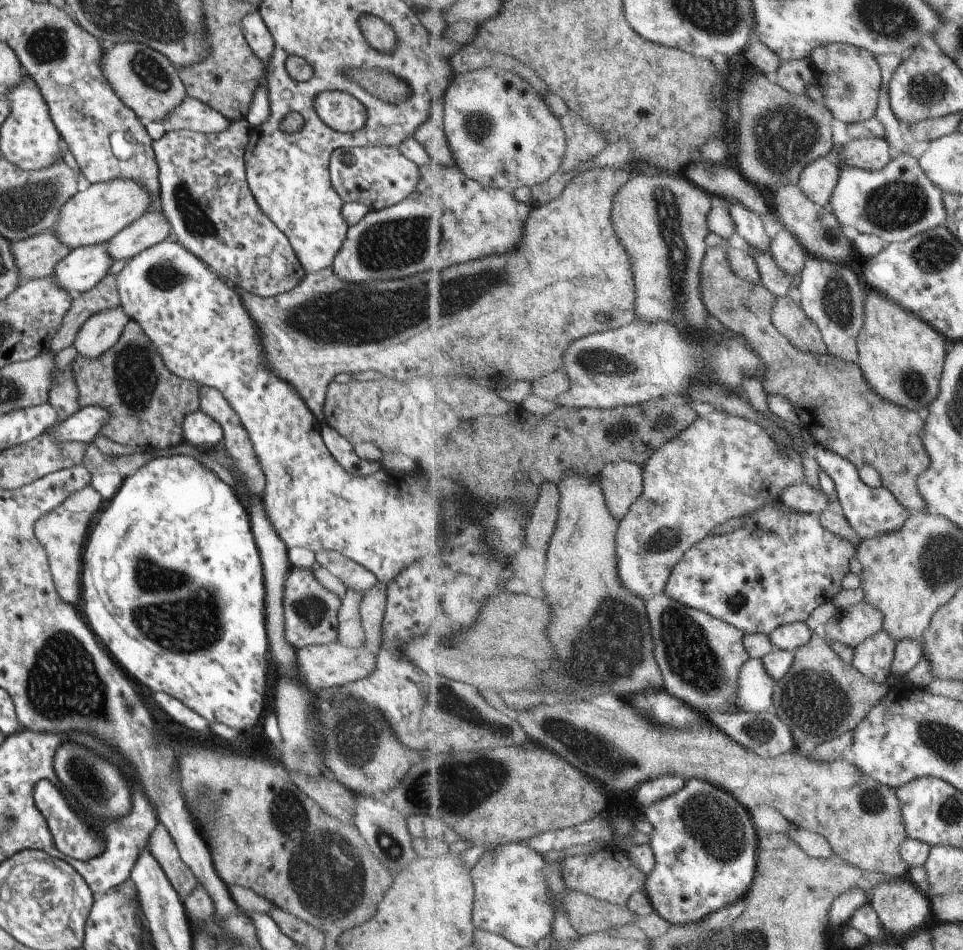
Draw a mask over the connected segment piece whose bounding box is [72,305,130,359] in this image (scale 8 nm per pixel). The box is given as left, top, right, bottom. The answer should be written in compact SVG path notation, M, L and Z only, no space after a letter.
M121 305L92 314L75 334L72 345L78 355L96 359L120 337L130 318Z

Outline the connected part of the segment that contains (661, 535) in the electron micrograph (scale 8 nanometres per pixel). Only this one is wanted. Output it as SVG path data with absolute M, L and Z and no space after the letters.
M719 409L706 410L705 413L701 412L701 416L693 424L684 428L681 434L678 434L674 439L671 439L668 443L659 447L643 464L643 469L644 491L639 497L639 500L635 502L632 509L627 513L627 516L620 521L620 529L618 530L618 567L620 568L622 583L631 592L637 593L638 596L642 596L645 600L664 592L673 569L681 562L685 553L687 553L692 546L700 543L705 537L713 534L715 526L725 524L727 520L745 518L747 515L752 515L754 512L760 511L767 505L773 505L774 503L779 504L785 489L793 485L803 485L806 483L805 480L807 480L807 478L805 478L803 462L801 462L801 458L799 458L799 454L797 454L796 451L784 451L780 449L777 440L757 421L752 421L745 417L738 417L737 415L732 415L727 411Z

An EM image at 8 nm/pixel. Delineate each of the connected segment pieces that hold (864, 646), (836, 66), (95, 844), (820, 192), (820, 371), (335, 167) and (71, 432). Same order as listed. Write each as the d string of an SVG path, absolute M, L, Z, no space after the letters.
M881 629L854 649L854 665L870 680L885 683L892 674L897 640Z
M833 43L817 47L811 52L815 78L824 88L824 103L834 118L850 125L867 122L877 114L881 98L881 70L874 54L847 43Z
M46 780L37 782L32 789L32 798L37 810L41 812L42 817L45 819L49 832L53 837L54 845L61 854L74 859L85 860L103 850L103 844L97 834L81 822L81 818L69 807L69 804L63 798L63 794L58 792L51 783Z
M832 156L818 158L800 174L799 185L813 202L831 208L832 194L838 183L839 168Z
M708 248L704 260L704 266L700 270L700 291L708 312L717 318L723 328L745 337L746 341L760 354L762 363L768 372L761 378L763 390L767 397L769 394L787 395L796 406L802 426L814 436L817 443L828 449L834 450L838 455L848 458L857 467L863 465L874 466L880 471L883 486L893 491L909 510L927 510L924 496L920 493L916 478L932 465L932 460L925 450L924 442L920 438L920 430L924 429L924 418L922 413L911 412L904 406L893 404L889 399L883 398L865 378L864 371L855 361L843 360L835 355L816 355L804 353L789 342L780 330L777 330L772 321L773 309L776 308L778 297L765 285L746 281L739 278L732 269L728 259L728 248Z
M353 147L330 154L328 175L342 202L359 202L371 211L383 210L408 197L418 183L418 166L401 154L398 147Z
M98 406L81 407L79 410L67 417L61 423L55 422L53 426L47 428L52 430L52 435L56 441L73 441L89 444L93 436L110 418L110 412Z

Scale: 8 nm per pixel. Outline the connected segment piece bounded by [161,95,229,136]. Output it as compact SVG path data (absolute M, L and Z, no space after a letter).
M185 95L176 108L170 110L165 122L166 130L187 129L207 136L209 133L221 132L227 128L229 121L214 108L196 98Z

